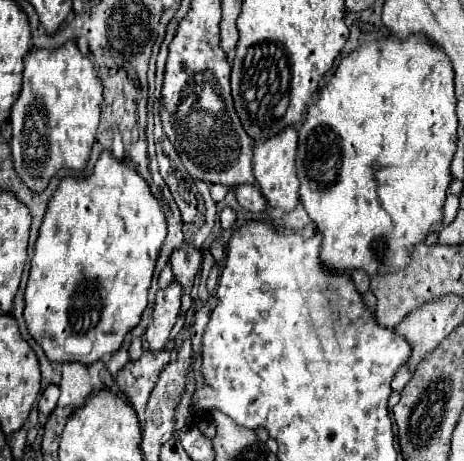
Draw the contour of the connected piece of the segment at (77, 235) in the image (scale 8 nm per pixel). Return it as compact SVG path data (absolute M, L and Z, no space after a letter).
M103 151L93 173L87 179L61 179L39 229L39 239L35 243L25 289L23 311L29 335L45 351L49 361L79 361L83 365L91 365L119 351L123 337L139 323L141 313L147 307L147 291L165 235L167 221L161 205L151 195L149 185L127 159L117 161L111 153Z

